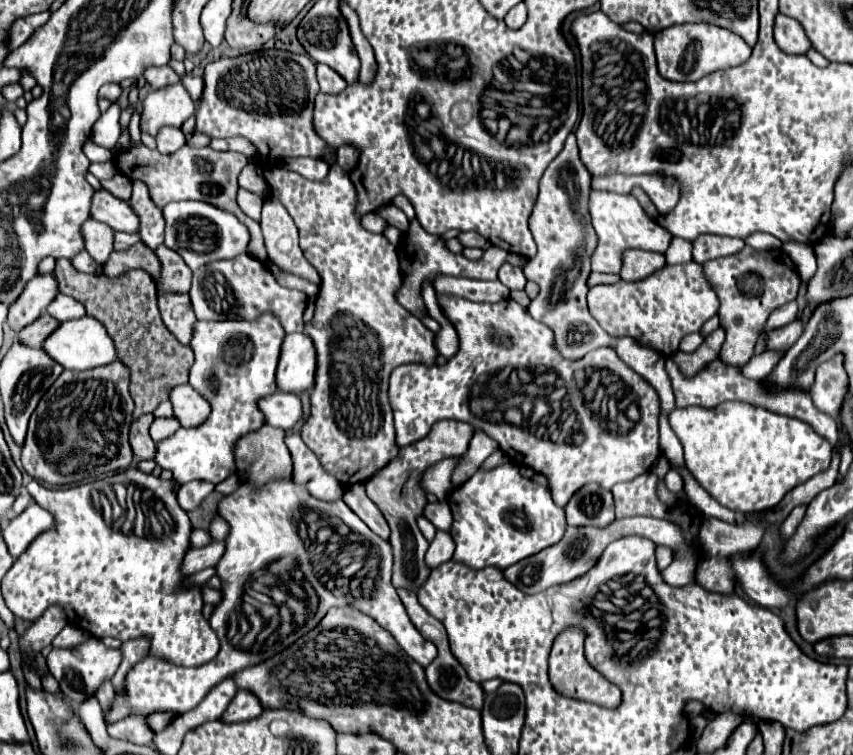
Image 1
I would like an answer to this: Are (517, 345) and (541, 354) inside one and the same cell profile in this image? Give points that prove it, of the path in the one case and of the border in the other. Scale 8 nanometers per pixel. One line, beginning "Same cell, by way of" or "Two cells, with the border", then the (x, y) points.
Same cell, by way of (531, 344)

